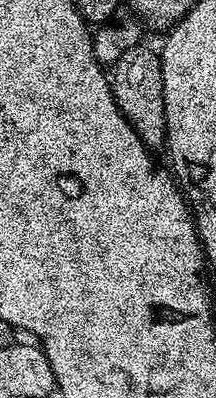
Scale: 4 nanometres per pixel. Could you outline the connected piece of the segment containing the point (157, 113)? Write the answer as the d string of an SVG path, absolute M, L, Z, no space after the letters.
M137 46L128 48L122 58L110 68L110 83L114 102L118 102L118 110L134 126L138 138L149 150L163 149L166 144L166 106L164 105L164 83L162 82L162 66L159 51Z

